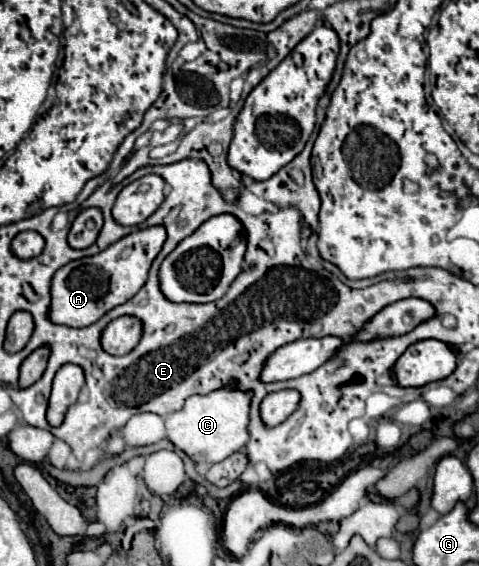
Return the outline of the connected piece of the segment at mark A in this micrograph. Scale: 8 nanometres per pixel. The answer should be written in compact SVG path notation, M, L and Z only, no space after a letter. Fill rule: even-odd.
M162 225L146 227L122 237L120 241L116 241L114 245L110 245L94 257L84 257L66 263L62 269L56 271L52 279L50 319L58 325L88 327L116 305L122 305L128 299L132 299L144 287L152 261L162 251L166 237L168 235Z

